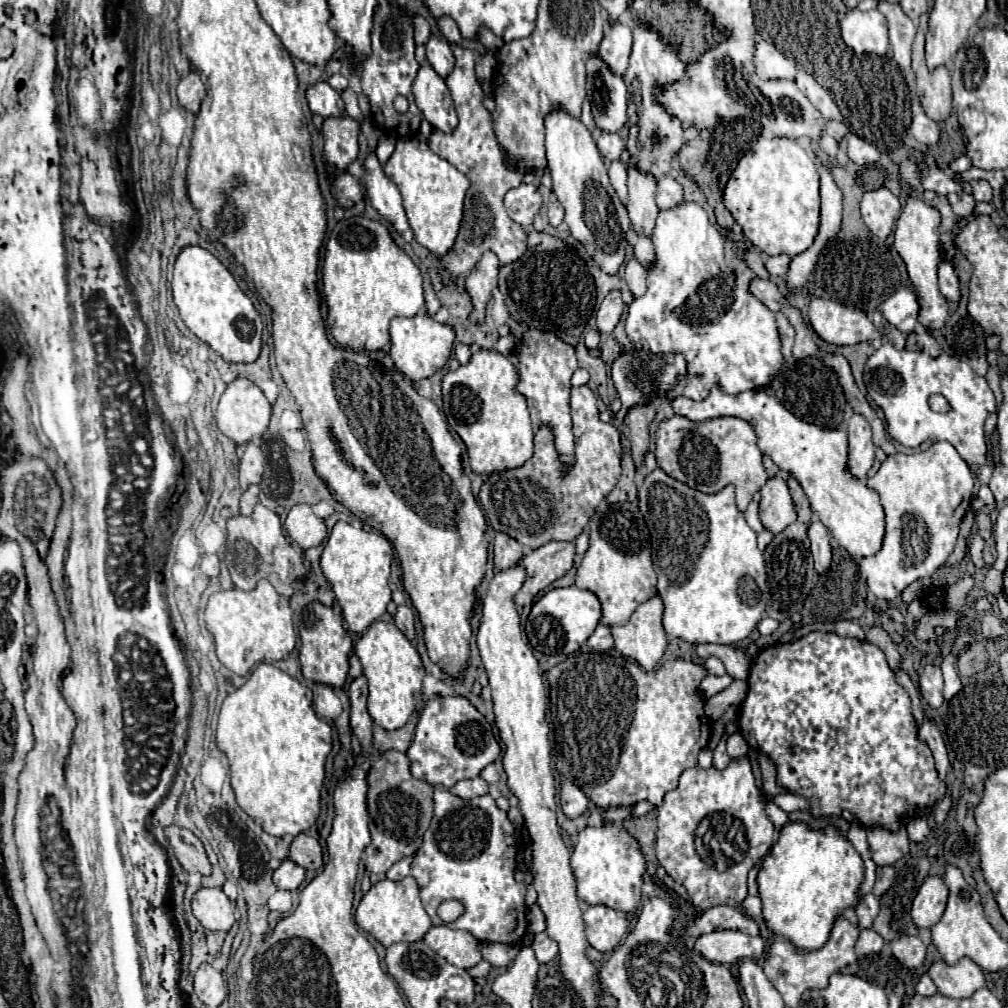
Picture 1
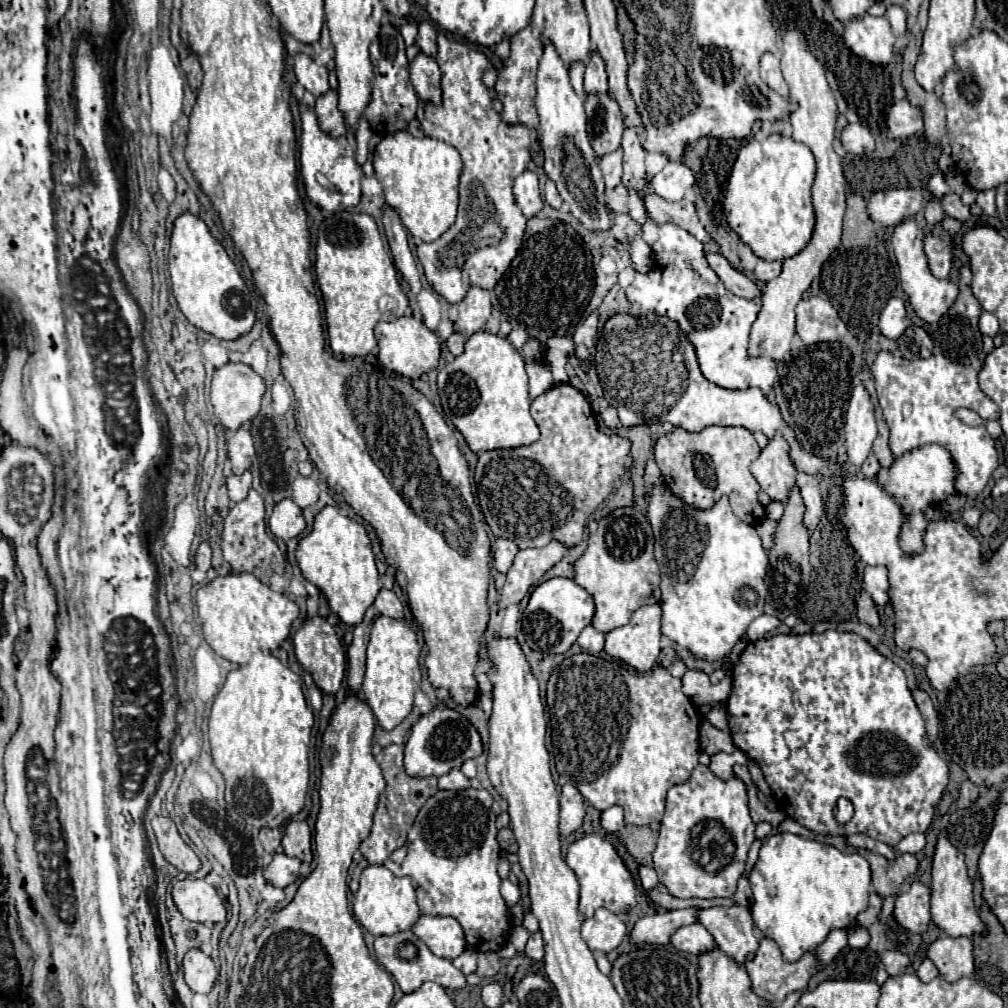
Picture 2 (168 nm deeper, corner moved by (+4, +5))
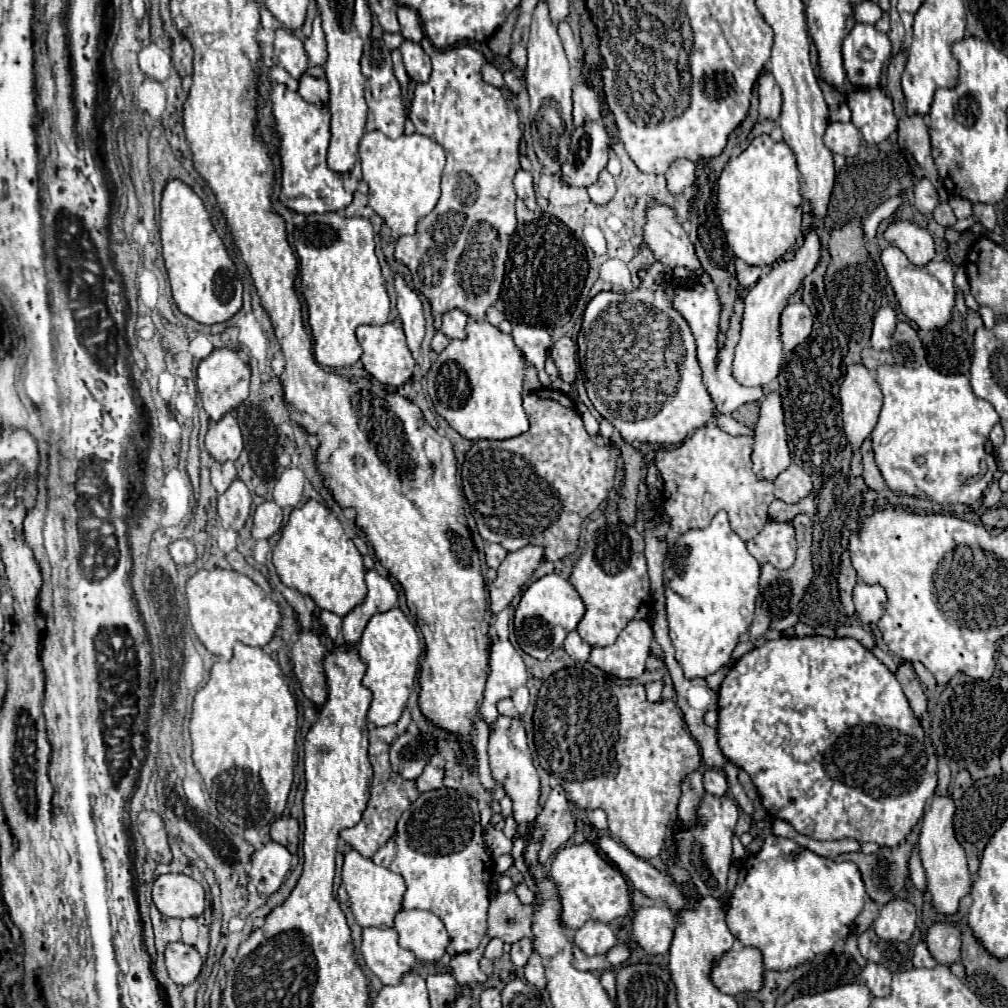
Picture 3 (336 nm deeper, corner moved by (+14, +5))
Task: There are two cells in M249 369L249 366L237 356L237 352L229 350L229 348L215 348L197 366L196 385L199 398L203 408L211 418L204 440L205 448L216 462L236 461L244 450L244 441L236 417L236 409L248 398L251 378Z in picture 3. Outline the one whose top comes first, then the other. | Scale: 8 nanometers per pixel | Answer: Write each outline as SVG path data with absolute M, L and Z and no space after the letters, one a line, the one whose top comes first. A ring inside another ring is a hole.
M215 348L207 358L203 358L197 366L197 390L203 408L207 411L210 421L217 422L231 409L237 409L249 393L251 372L249 366L235 350L229 348Z
M231 409L217 422L210 421L205 436L205 448L216 462L236 461L244 450L244 441L236 409Z

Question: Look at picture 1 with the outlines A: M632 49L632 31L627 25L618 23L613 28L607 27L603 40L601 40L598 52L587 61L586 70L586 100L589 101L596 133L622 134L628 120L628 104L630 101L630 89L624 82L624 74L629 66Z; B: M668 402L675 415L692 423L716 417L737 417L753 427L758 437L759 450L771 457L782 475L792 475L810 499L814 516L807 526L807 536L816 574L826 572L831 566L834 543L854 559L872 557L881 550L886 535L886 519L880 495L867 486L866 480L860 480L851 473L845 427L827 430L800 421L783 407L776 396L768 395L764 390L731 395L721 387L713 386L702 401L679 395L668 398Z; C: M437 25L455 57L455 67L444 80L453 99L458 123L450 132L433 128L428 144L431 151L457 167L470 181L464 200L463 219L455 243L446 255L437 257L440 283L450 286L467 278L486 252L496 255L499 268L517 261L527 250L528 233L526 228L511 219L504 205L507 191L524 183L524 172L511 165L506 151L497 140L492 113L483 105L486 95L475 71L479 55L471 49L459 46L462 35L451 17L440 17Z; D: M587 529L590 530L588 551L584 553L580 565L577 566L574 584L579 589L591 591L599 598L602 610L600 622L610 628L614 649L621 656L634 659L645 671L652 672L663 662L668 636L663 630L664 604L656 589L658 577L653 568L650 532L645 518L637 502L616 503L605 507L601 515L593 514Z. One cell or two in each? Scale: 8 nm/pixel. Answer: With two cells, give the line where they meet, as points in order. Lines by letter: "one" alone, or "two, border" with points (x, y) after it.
A: two, border (598, 52), (598, 57), (608, 69), (623, 78)
B: two, border (814, 516), (828, 530), (833, 543)
C: one
D: two, border (657, 594), (645, 600), (624, 624), (615, 625), (610, 628)

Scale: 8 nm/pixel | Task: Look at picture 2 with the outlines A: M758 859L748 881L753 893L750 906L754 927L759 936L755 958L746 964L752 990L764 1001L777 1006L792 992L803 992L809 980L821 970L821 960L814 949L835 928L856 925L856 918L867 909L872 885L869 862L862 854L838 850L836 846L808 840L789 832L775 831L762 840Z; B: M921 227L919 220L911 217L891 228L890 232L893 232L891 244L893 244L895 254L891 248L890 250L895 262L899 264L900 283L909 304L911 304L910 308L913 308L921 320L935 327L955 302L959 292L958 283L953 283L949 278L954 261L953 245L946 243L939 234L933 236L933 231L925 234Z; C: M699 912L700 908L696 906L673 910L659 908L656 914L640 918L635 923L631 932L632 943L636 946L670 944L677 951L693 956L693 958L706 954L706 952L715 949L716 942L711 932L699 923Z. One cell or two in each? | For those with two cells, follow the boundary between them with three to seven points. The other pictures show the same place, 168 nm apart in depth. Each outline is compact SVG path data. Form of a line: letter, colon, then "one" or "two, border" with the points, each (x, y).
A: two, border (761, 936), (770, 937), (782, 956), (789, 961), (794, 961), (809, 950), (813, 951)
B: two, border (926, 234), (923, 239), (923, 248), (928, 268), (939, 279), (948, 278)
C: two, border (698, 923), (692, 922), (688, 925), (682, 925), (670, 937), (669, 943)

